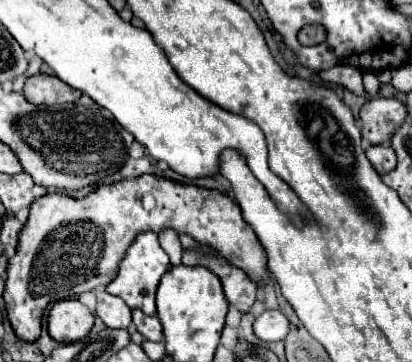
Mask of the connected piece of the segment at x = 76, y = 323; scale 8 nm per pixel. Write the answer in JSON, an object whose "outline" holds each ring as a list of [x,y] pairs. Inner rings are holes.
{"outline":[[[59,300],[49,312],[49,336],[61,344],[83,340],[93,328],[93,314],[79,300]]]}

